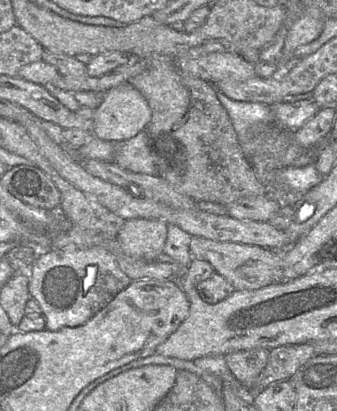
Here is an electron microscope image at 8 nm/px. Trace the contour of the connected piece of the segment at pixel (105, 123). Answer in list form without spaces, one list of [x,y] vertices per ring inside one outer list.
[[[131,83],[112,87],[103,94],[92,118],[92,134],[101,140],[126,141],[146,129],[151,109]]]

